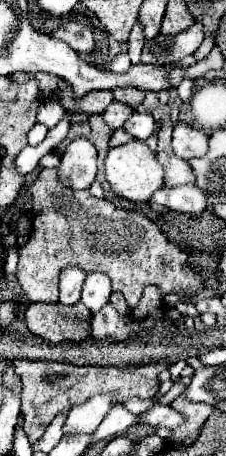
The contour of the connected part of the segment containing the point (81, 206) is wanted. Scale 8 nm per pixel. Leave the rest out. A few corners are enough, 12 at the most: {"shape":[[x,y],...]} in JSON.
{"shape":[[29,185],[17,279],[57,303],[59,273],[103,271],[133,309],[147,285],[201,289],[187,253],[139,211]]}

